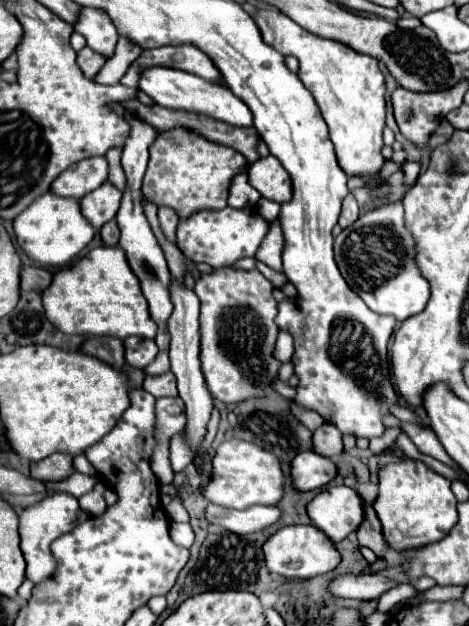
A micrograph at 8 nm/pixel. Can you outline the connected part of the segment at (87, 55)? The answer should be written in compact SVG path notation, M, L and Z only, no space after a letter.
M83 47L79 53L77 53L77 65L79 69L83 71L83 75L87 79L95 79L95 75L99 73L99 69L105 65L105 57L99 55L97 51L93 51L91 47Z

